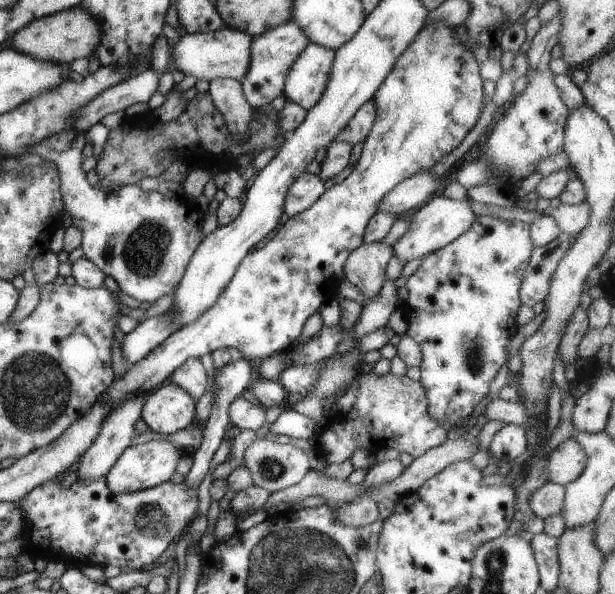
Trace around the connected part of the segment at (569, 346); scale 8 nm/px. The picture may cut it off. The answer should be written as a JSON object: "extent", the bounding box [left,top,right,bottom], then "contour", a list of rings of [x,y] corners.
{"extent":[558,305,589,366],"contour":[[[578,305],[576,312],[572,314],[572,320],[566,324],[562,340],[558,345],[560,358],[564,366],[572,364],[578,358],[578,345],[589,328],[588,313],[582,306]]]}

